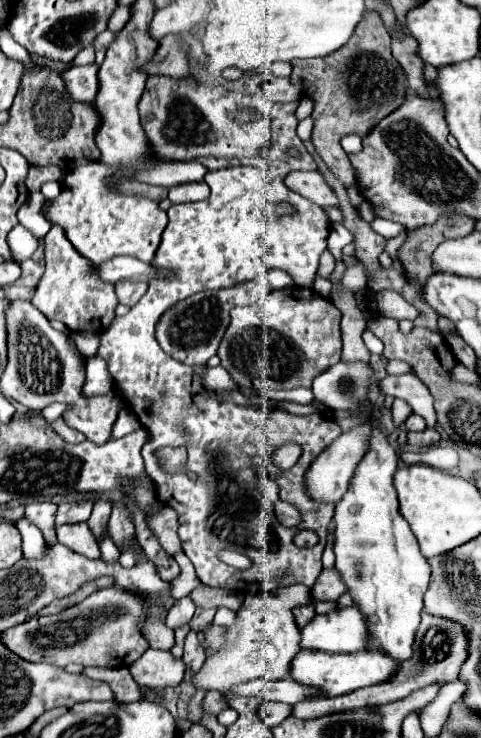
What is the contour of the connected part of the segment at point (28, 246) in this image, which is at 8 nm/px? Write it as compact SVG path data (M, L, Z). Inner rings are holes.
M14 226L8 234L8 246L10 246L10 254L12 254L12 260L16 264L28 260L34 250L38 248L38 240L30 234L30 230L26 230L24 226Z

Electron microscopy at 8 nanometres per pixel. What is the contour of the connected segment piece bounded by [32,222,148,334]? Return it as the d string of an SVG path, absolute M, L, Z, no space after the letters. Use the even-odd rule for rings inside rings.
M50 222L50 224L52 224L52 228L44 236L46 272L36 286L32 304L38 310L44 310L44 316L64 322L68 326L68 330L72 330L72 332L102 334L108 328L108 324L114 320L114 308L116 308L118 300L120 300L120 304L134 306L140 300L140 296L146 292L148 286L144 282L118 282L116 294L114 294L112 284L102 282L90 274L90 262L84 260L70 244L68 238L64 236L62 228L54 222Z

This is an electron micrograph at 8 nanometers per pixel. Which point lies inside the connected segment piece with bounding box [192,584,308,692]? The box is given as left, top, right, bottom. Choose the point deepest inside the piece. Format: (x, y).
(267, 628)

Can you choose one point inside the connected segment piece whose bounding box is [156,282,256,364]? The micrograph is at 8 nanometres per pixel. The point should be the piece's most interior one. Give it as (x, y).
(191, 331)

